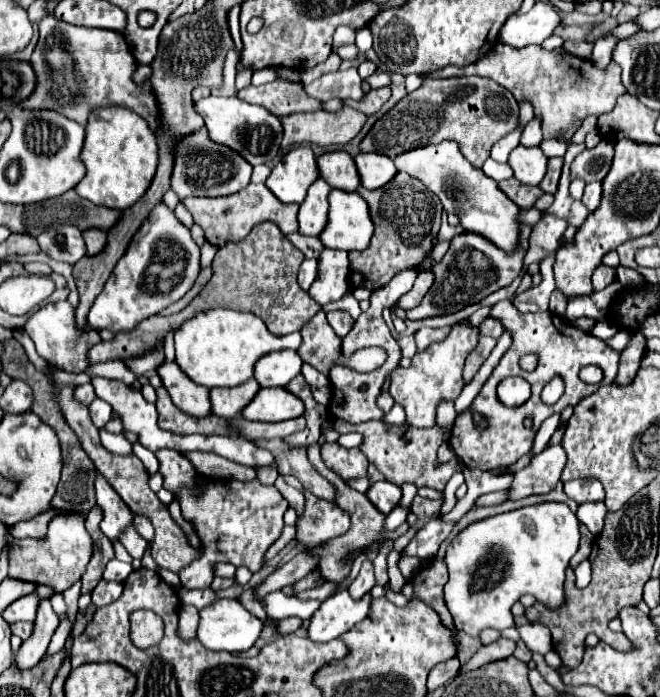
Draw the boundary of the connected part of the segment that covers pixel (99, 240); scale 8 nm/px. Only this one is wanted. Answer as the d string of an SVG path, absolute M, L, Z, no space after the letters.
M85 229L83 239L87 243L87 255L99 253L105 247L105 237L107 237L105 229Z

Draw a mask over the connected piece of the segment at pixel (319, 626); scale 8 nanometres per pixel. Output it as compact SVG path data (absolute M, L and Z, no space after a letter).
M347 589L329 597L321 603L321 607L311 617L307 627L307 637L313 643L327 643L343 633L347 633L353 625L363 621L369 611L371 595L365 595L361 601L353 601Z

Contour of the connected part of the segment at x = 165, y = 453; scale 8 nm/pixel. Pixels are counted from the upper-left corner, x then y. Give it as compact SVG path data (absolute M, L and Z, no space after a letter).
M159 449L159 473L163 475L163 487L177 499L183 517L193 525L199 541L201 555L189 563L179 579L185 589L207 589L213 580L215 563L231 563L235 567L247 567L257 573L263 567L267 549L279 539L283 531L283 513L287 511L285 497L275 485L261 485L253 481L237 479L207 479L195 471L191 461L175 449Z

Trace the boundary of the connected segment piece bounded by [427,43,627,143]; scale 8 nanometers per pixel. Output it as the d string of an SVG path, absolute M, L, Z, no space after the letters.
M499 43L497 47L489 49L489 53L483 53L483 57L479 57L473 65L447 65L437 69L435 73L429 73L427 77L447 79L463 75L489 77L507 91L511 91L519 103L529 101L533 105L535 117L541 119L543 139L563 139L565 143L571 141L573 133L581 127L585 117L599 117L601 113L613 111L617 97L627 93L627 89L621 83L621 69L617 63L599 69L591 61L567 53L563 47L553 51L537 45L529 45L525 49L509 49L507 45Z

